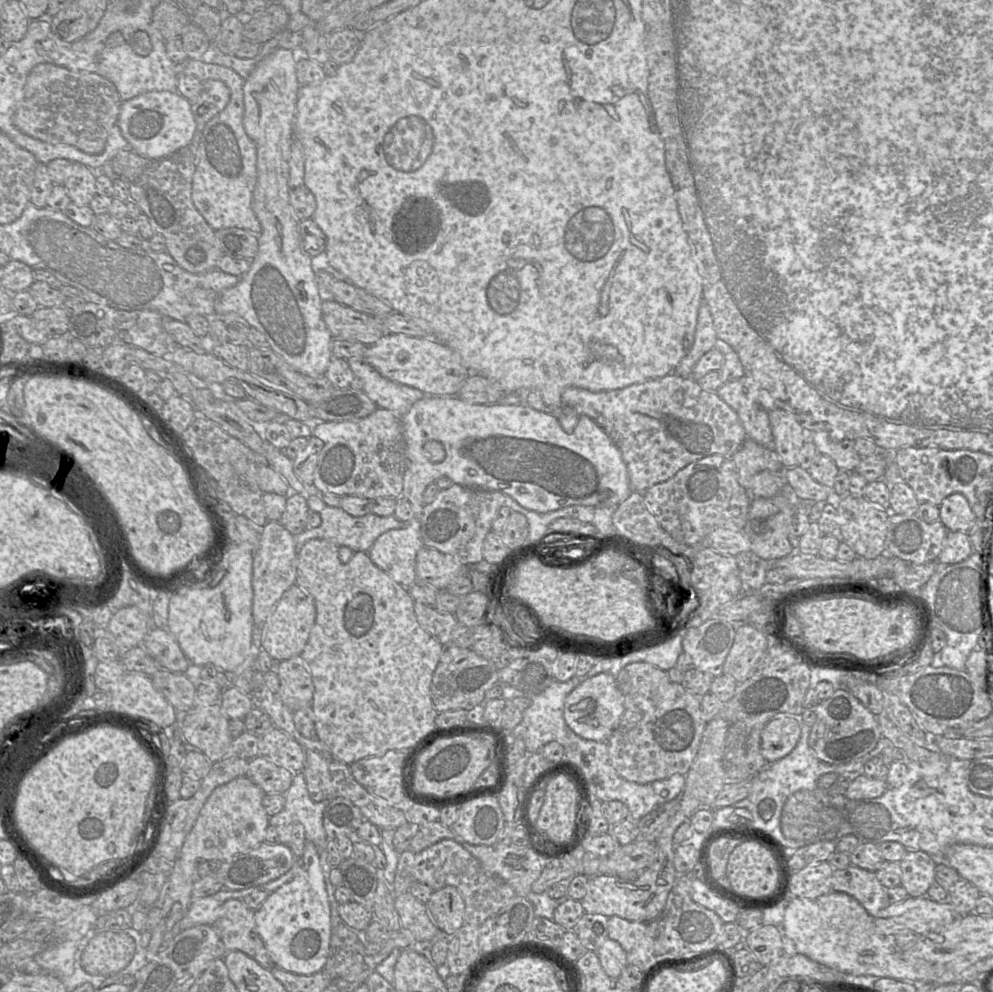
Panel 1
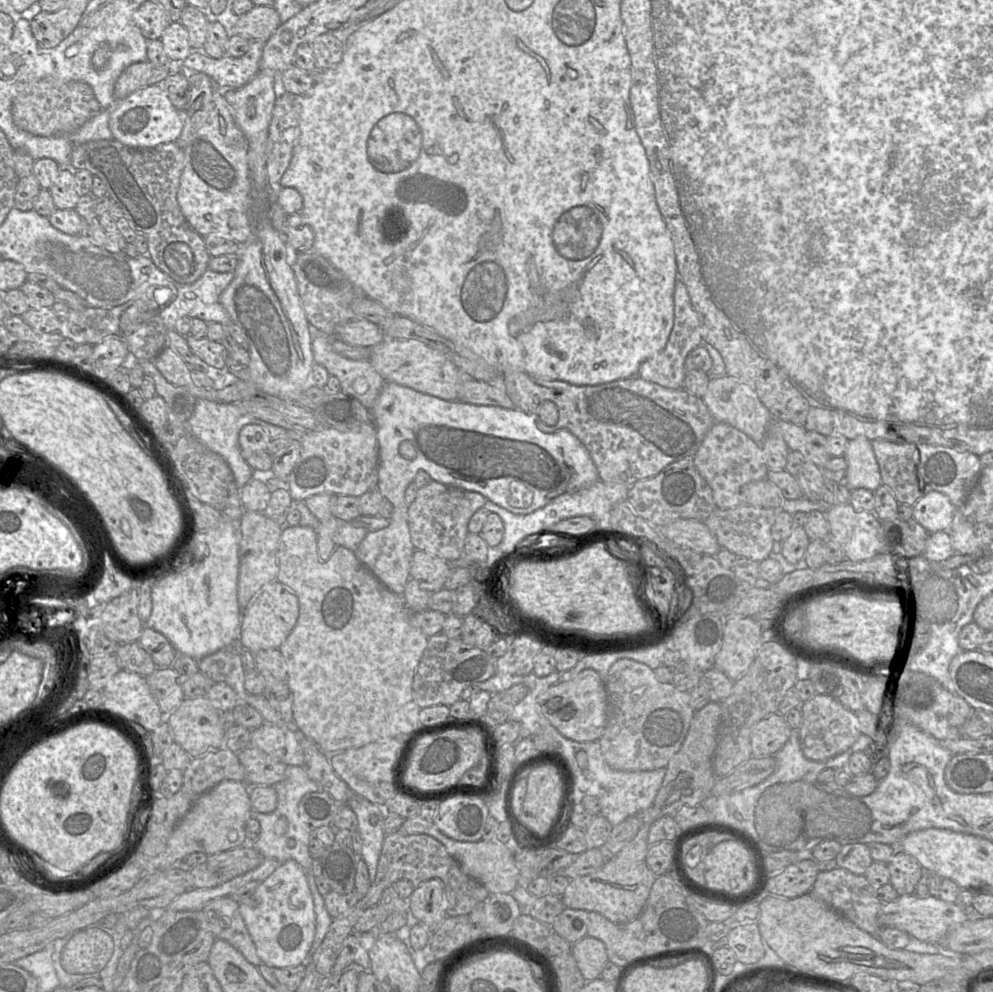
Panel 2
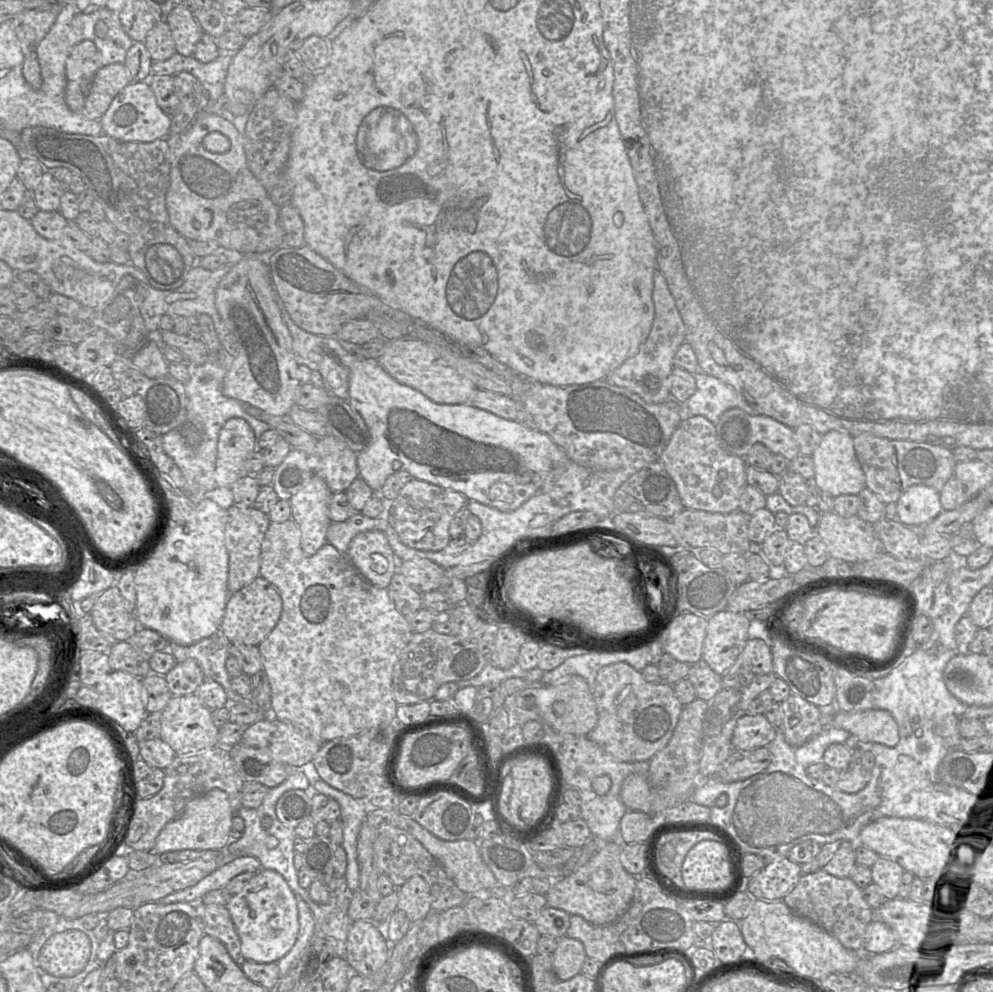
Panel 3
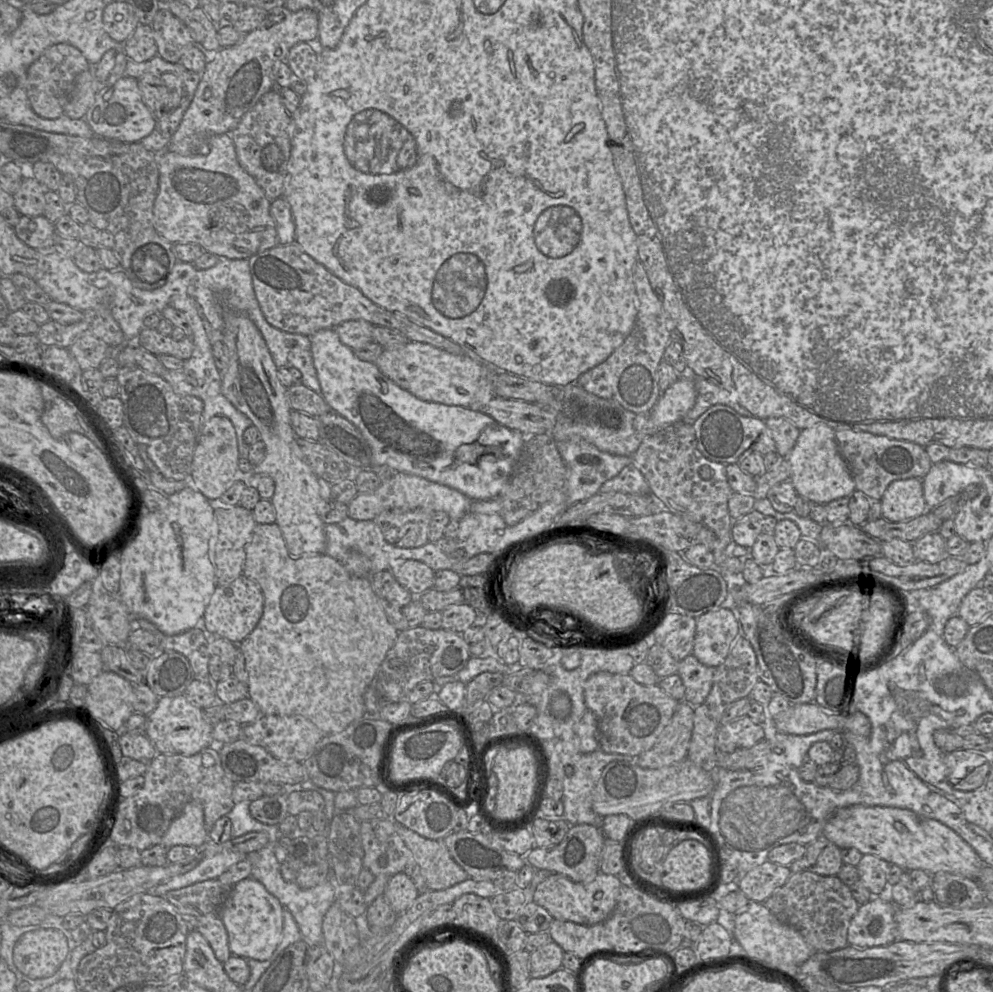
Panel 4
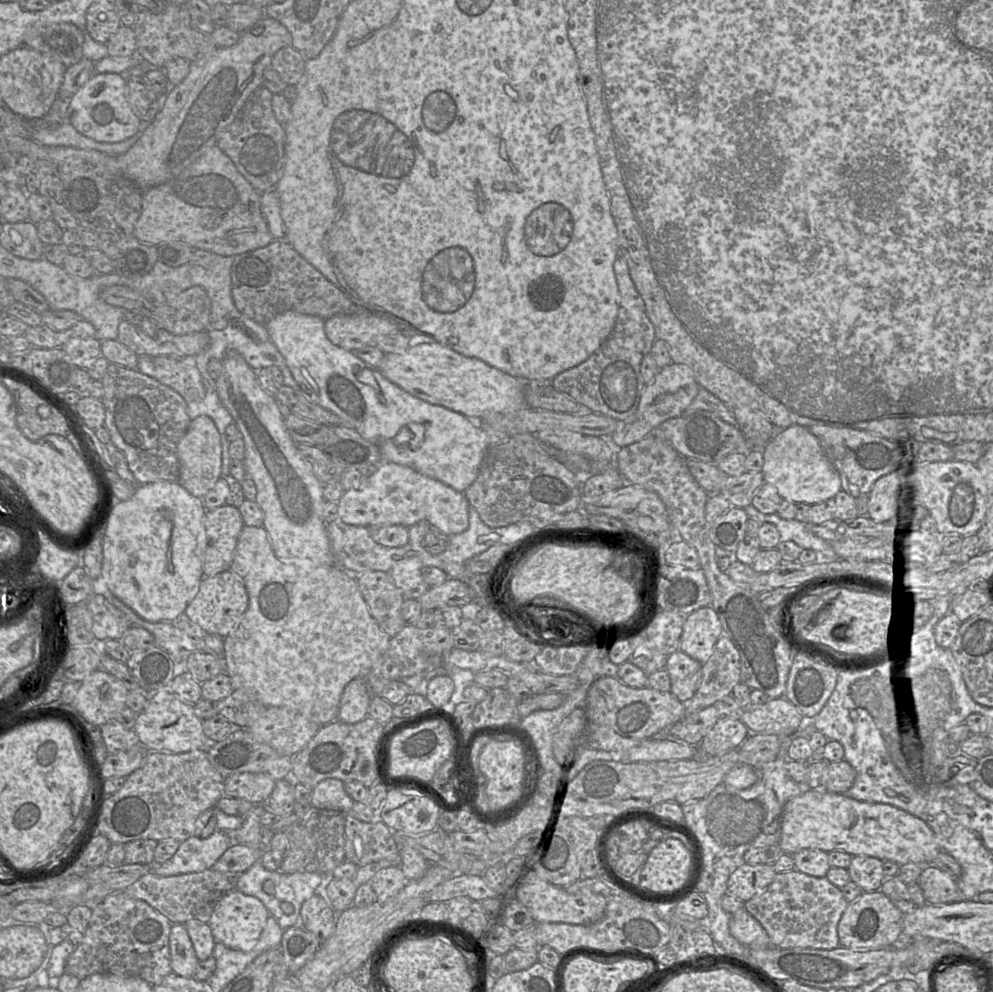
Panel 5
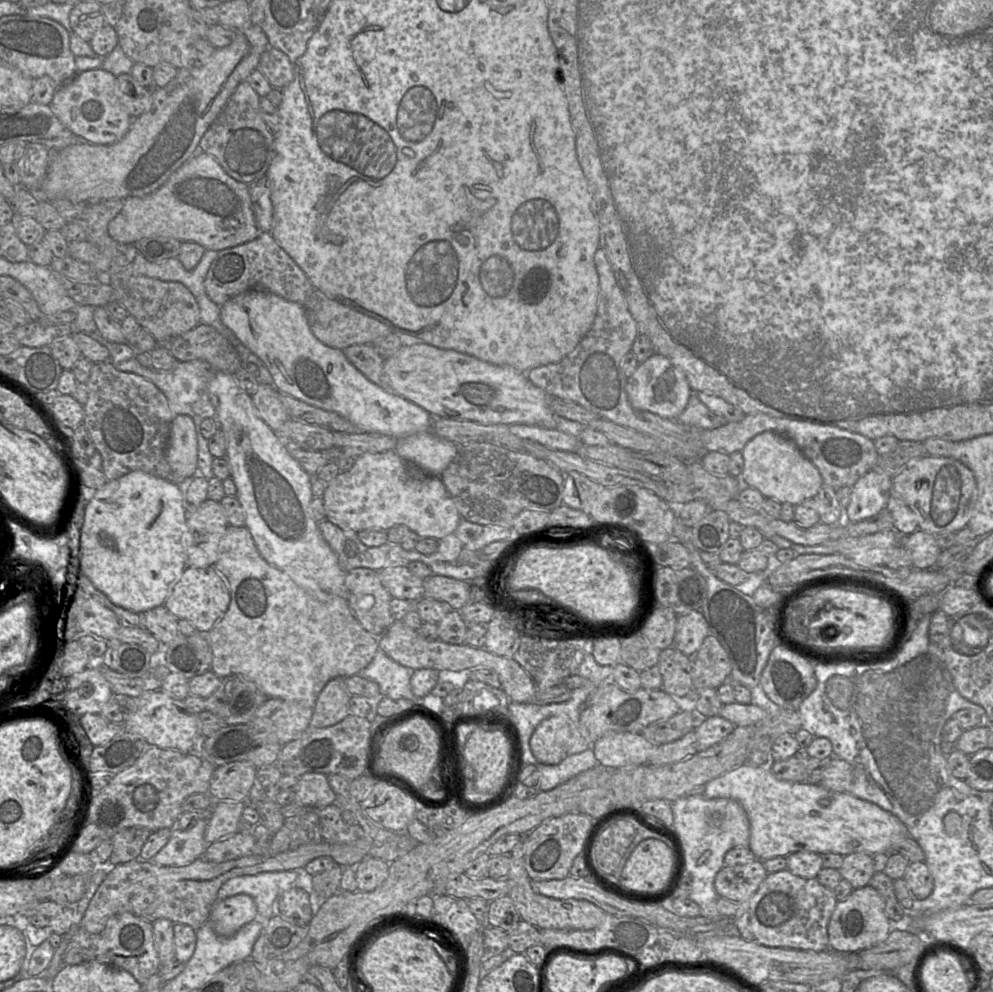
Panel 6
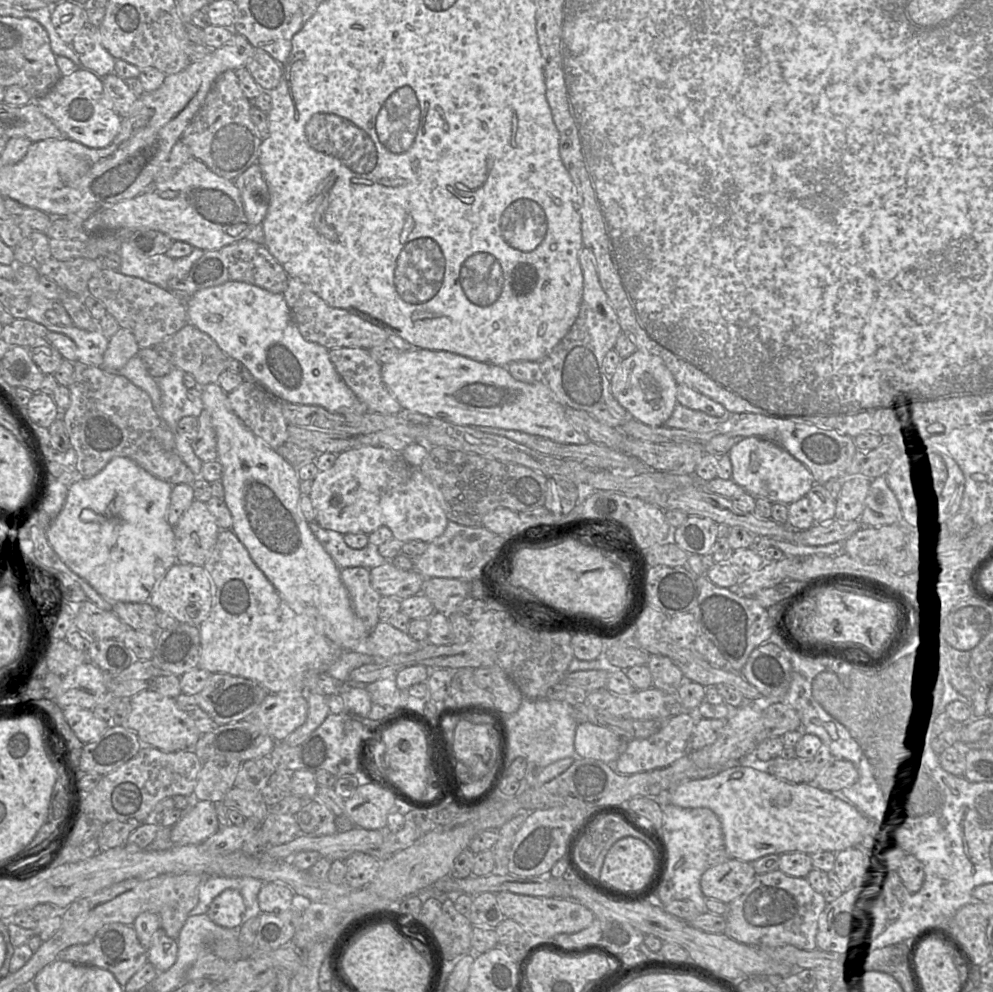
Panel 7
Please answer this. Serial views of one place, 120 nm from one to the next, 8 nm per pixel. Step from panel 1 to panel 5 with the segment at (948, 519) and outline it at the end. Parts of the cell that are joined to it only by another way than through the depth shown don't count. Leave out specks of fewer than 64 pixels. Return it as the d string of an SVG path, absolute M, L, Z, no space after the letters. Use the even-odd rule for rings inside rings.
M902 467L880 477L868 494L867 515L877 523L888 522L907 501L907 472L909 467Z

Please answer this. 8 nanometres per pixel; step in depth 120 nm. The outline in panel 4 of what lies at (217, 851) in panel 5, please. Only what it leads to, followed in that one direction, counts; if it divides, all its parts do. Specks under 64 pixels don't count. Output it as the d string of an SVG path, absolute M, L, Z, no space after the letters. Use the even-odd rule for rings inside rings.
M222 850L212 857L204 857L191 871L178 875L167 883L154 888L147 894L164 897L169 891L184 888L195 883L218 879L232 865L242 861L246 855L233 850Z

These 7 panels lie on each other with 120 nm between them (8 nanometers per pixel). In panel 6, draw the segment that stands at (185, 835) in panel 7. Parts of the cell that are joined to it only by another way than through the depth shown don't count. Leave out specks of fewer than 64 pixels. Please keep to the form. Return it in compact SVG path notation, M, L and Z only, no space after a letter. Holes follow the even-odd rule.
M219 801L212 809L207 821L205 841L207 844L226 838L238 832L238 822L246 801Z

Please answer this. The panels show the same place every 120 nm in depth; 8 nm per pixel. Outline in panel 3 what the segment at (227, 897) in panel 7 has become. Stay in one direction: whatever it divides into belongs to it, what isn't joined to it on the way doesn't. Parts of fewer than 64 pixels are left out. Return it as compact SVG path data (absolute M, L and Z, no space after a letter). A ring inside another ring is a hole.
M261 869L241 892L230 898L226 907L246 961L276 963L295 944L299 932L298 897L280 873Z

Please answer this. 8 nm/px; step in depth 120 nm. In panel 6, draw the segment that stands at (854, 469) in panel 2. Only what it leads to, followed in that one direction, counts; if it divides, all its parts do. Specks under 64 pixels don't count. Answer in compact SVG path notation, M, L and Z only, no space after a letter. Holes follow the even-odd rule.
M763 432L753 437L740 451L743 470L740 479L744 486L755 488L765 498L779 503L797 505L814 498L824 485L816 466L790 439L774 432Z

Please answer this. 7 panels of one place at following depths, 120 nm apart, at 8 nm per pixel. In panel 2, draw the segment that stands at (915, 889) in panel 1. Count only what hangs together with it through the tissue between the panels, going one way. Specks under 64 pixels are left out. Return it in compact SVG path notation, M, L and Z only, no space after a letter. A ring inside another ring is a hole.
M897 848L887 863L890 871L890 884L900 896L913 895L924 869L911 855Z

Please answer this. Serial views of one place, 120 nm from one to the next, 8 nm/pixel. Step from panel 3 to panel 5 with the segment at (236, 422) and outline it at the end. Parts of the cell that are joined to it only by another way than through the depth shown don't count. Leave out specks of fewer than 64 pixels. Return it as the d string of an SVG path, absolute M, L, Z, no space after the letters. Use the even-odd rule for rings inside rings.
M199 416L190 421L188 429L177 445L179 476L177 481L193 496L203 498L221 478L221 434L208 416Z

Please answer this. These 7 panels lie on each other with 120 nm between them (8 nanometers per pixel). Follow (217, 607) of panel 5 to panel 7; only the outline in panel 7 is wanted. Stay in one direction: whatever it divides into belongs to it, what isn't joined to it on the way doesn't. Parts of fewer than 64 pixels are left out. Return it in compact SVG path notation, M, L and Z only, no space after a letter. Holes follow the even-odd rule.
M177 562L153 588L148 602L157 610L174 617L179 623L199 627L208 617L214 597L214 583L203 566Z

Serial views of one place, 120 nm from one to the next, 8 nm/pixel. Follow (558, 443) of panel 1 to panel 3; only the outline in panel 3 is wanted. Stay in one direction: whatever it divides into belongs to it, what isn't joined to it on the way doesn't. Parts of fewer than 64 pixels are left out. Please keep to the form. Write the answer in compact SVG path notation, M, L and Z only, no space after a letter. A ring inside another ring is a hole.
M364 358L355 359L350 368L347 400L363 417L369 431L368 445L363 451L358 453L357 465L359 477L363 479L376 493L379 492L389 476L399 471L406 471L411 474L413 479L453 490L465 496L469 501L474 500L504 512L512 512L540 491L549 471L556 467L563 458L563 449L554 443L547 435L527 428L520 423L506 420L490 412L473 407L469 404L435 403L423 393L396 381L380 366L377 360L367 360ZM379 530L360 533L346 553L354 568L371 584L387 589L399 563L387 536Z

